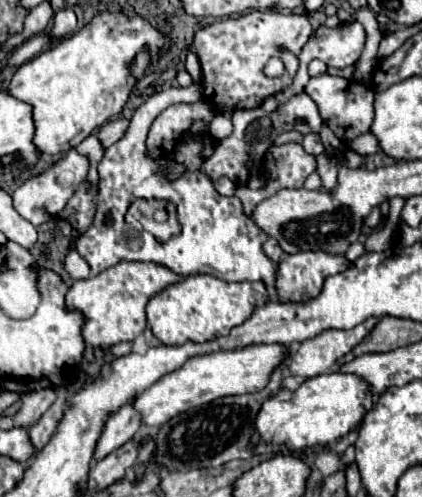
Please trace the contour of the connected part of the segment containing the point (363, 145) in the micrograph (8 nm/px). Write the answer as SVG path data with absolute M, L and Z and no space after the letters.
M365 133L365 135L357 137L355 141L351 141L351 149L353 149L355 153L359 153L359 155L369 155L369 153L381 151L377 139L375 139L371 133Z

